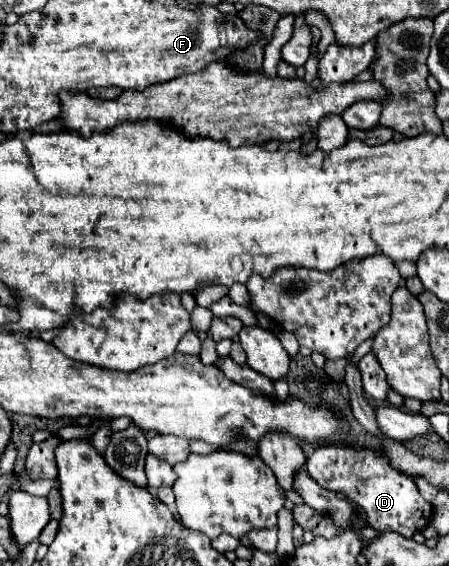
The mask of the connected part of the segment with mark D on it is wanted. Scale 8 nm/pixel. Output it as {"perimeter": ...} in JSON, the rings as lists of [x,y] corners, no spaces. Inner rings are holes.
{"perimeter":[[[327,445],[317,447],[307,457],[309,475],[325,489],[345,495],[349,501],[357,503],[367,523],[377,531],[397,531],[403,537],[413,537],[413,533],[423,531],[433,515],[431,503],[427,503],[413,481],[413,477],[391,467],[389,459],[375,449],[355,449],[347,445]]]}

